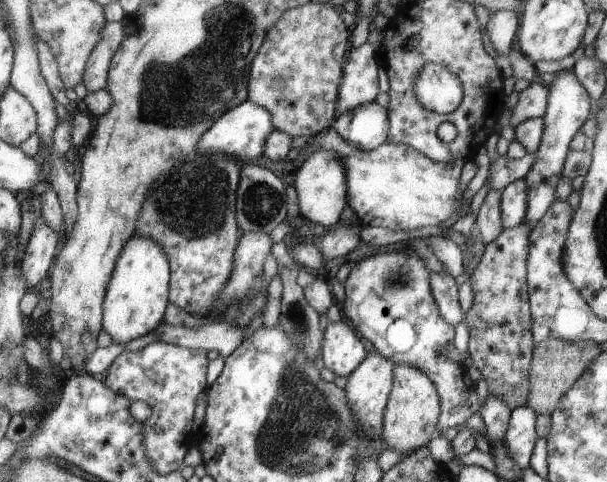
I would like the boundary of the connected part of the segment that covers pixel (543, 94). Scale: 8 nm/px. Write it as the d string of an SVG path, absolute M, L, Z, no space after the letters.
M537 79L530 82L529 86L518 93L515 106L511 110L509 124L514 128L523 120L542 117L547 105L548 91Z

